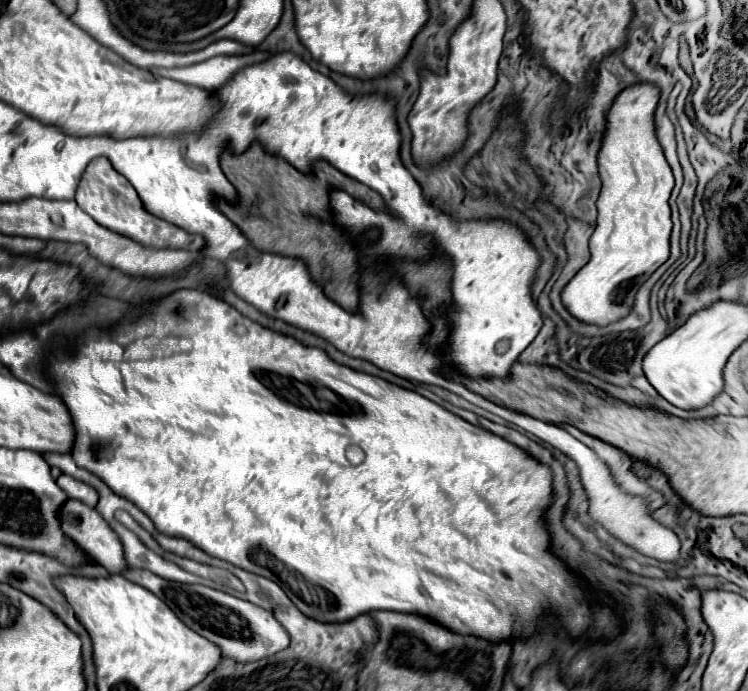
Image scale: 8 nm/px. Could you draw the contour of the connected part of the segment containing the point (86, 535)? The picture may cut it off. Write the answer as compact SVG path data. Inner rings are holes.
M67 500L65 506L61 508L61 526L63 526L63 532L69 534L69 538L73 538L91 558L95 558L97 564L105 566L109 574L119 576L131 568L125 560L125 552L119 536L109 528L109 524L101 518L101 514L95 508L89 508L79 500Z

